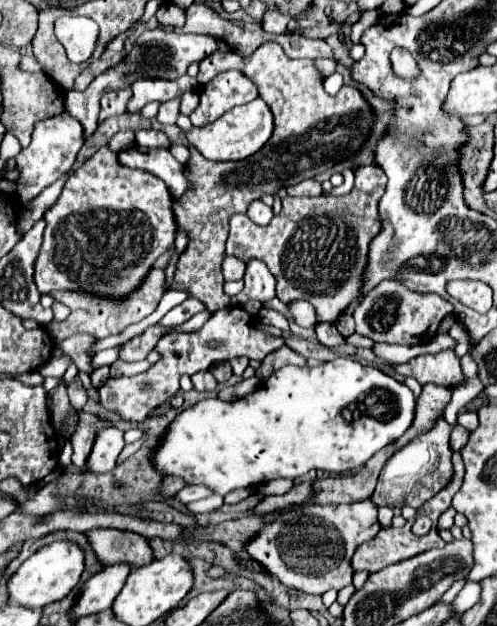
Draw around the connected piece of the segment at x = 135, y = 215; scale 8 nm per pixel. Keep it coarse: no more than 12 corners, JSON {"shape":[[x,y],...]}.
{"shape":[[107,144],[43,218],[41,294],[123,298],[177,230]]}

